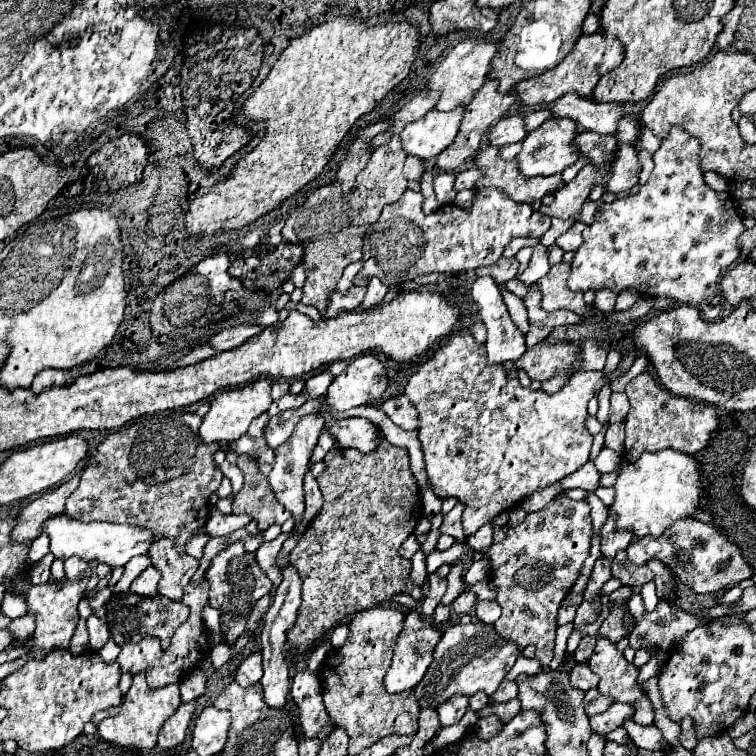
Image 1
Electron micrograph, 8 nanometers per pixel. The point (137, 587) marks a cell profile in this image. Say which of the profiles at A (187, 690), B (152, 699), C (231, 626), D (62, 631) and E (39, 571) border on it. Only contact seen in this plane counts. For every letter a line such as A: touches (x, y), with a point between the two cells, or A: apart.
A: apart
B: apart
C: apart
D: apart
E: apart

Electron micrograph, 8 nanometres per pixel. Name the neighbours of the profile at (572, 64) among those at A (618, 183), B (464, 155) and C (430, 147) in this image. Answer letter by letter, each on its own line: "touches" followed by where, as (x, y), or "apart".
A: apart
B: touches (515, 94)
C: apart

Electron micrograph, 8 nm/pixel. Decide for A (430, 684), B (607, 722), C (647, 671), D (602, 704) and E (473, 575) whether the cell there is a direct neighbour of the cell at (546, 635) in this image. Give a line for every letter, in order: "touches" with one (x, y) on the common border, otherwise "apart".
A: touches (507, 638)
B: apart
C: apart
D: apart
E: touches (490, 568)

